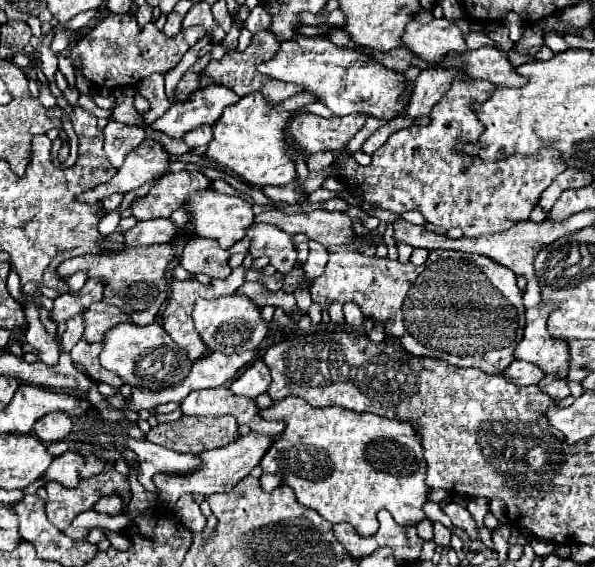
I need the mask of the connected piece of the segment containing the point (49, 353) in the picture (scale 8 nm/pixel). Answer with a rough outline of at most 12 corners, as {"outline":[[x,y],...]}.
{"outline":[[24,304],[26,342],[38,360],[56,366],[58,342],[38,320],[40,304]]}

